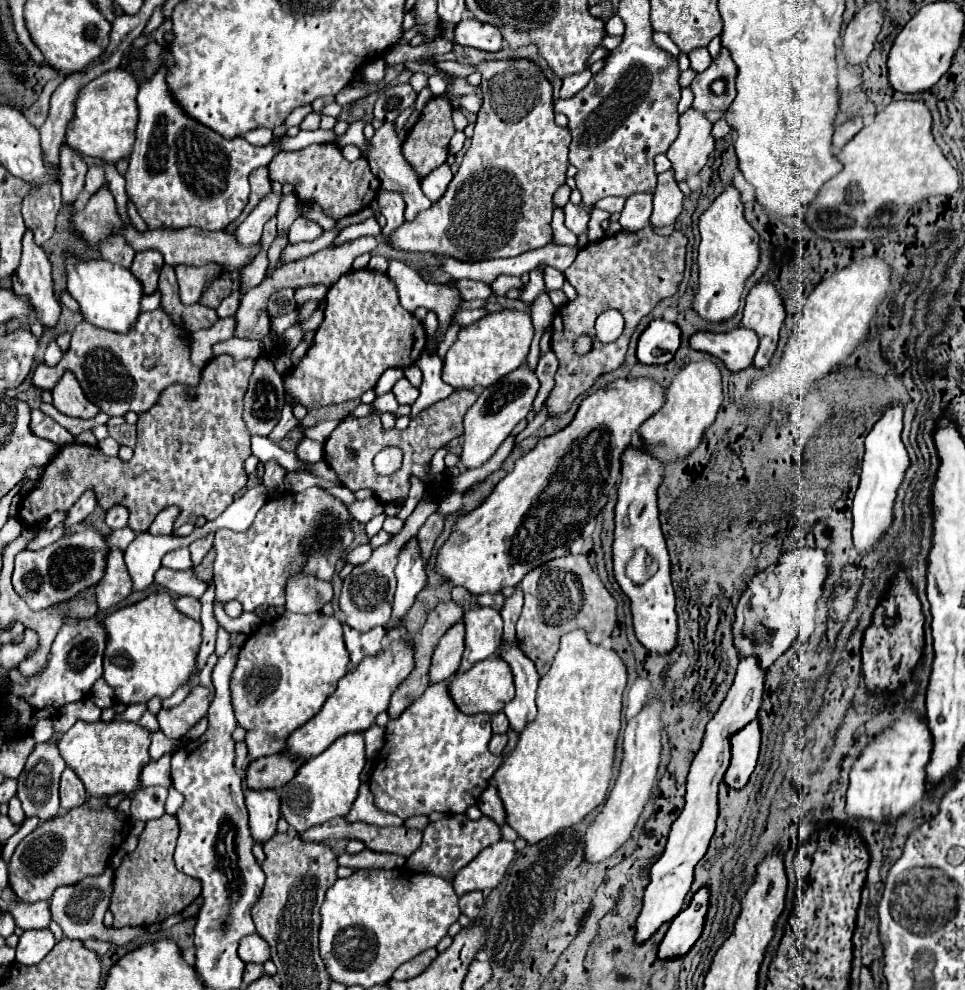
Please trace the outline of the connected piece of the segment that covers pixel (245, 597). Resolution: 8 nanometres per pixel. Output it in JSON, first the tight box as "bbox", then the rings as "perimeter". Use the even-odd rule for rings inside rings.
{"bbox":[216,488,352,612],"perimeter":[[[308,488],[296,496],[284,494],[278,502],[264,504],[246,532],[216,532],[216,600],[238,600],[246,612],[254,612],[262,604],[284,606],[284,584],[290,574],[304,572],[320,580],[332,580],[352,540],[350,514],[340,500],[332,498],[322,488]]]}

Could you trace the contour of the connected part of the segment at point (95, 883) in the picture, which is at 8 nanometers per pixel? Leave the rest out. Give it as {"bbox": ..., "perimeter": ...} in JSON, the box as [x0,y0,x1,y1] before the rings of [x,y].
{"bbox":[50,850,144,946],"perimeter":[[[120,850],[112,862],[104,868],[104,872],[100,876],[86,876],[76,884],[70,886],[60,886],[56,888],[52,900],[50,900],[50,910],[52,910],[52,920],[58,922],[58,926],[62,928],[64,936],[70,940],[110,940],[116,946],[122,946],[130,940],[134,940],[136,936],[144,934],[144,928],[124,928],[124,930],[114,930],[114,928],[106,928],[102,924],[102,918],[110,906],[110,898],[112,898],[112,880],[114,880],[114,870],[120,866],[124,852]]]}

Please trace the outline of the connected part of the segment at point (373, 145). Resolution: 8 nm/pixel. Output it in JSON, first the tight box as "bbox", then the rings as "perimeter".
{"bbox":[366,122,432,220],"perimeter":[[[384,122],[374,132],[374,136],[368,140],[368,154],[366,154],[366,158],[368,158],[368,164],[370,164],[372,174],[380,180],[382,190],[386,190],[386,192],[398,192],[404,198],[404,202],[406,202],[406,212],[404,212],[406,220],[414,220],[418,212],[428,210],[432,204],[424,196],[424,192],[420,190],[420,180],[412,172],[412,166],[408,166],[404,162],[404,158],[400,158],[400,136],[398,136],[394,124],[396,122]]]}

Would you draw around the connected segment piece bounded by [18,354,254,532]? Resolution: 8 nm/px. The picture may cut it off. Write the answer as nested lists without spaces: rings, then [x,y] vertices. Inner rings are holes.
[[[230,354],[212,358],[202,370],[198,396],[192,400],[184,398],[184,386],[168,386],[160,400],[138,416],[138,438],[130,462],[106,458],[100,448],[88,444],[72,442],[60,446],[44,468],[38,486],[22,496],[18,510],[22,526],[40,526],[54,510],[66,512],[86,490],[96,494],[96,502],[104,510],[116,504],[126,506],[130,512],[128,526],[136,532],[146,532],[158,512],[168,506],[180,508],[175,529],[200,516],[206,520],[218,518],[248,480],[244,460],[252,452],[242,414],[252,366],[252,358],[240,362]]]

